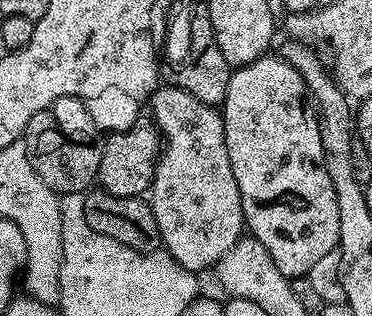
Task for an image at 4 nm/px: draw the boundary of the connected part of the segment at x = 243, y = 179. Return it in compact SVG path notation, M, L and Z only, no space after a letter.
M268 54L232 71L221 111L225 150L229 150L229 166L233 166L237 190L241 190L246 231L269 250L284 276L307 276L313 265L339 243L337 194L333 194L329 170L325 170L319 118L314 103L309 99L307 83L282 55Z

